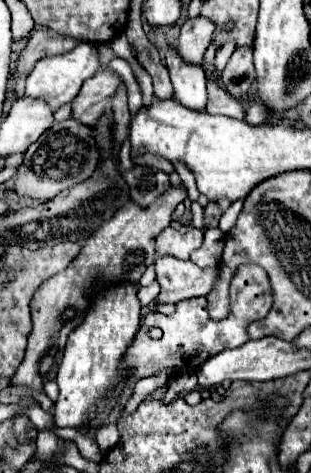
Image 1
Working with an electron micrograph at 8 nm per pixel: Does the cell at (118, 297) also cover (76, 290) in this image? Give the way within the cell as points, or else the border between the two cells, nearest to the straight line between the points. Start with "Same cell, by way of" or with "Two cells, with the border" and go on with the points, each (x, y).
Two cells, with the border (59, 368), (70, 333), (73, 333), (74, 329), (77, 329), (78, 325), (82, 324), (86, 313), (89, 312), (91, 307), (91, 297)

